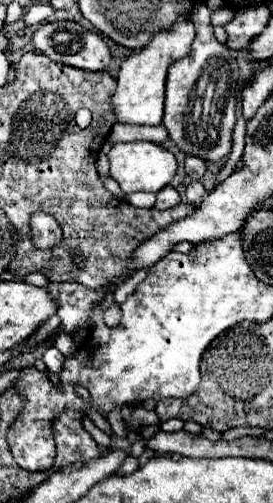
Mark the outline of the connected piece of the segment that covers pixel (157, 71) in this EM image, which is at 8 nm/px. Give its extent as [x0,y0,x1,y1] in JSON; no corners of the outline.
[112,17,194,125]

